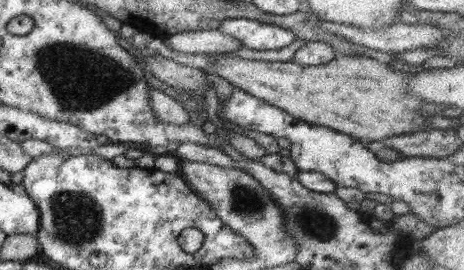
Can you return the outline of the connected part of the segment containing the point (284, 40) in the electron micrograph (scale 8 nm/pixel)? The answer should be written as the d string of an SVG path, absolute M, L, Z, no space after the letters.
M233 18L221 23L218 31L230 35L246 48L266 54L290 46L297 38L290 30L285 30L281 26L263 24L251 19Z

